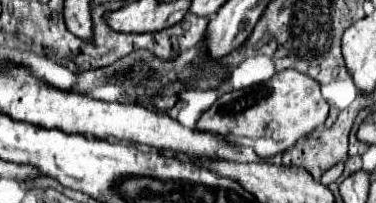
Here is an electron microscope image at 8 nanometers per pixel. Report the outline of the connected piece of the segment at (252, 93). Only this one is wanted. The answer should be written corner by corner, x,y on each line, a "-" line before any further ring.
287,69
255,87
225,93
201,113
195,129
221,135
235,147
251,147
259,157
273,157
293,147
317,125
325,123
327,113
329,105
321,97
321,85
305,73

